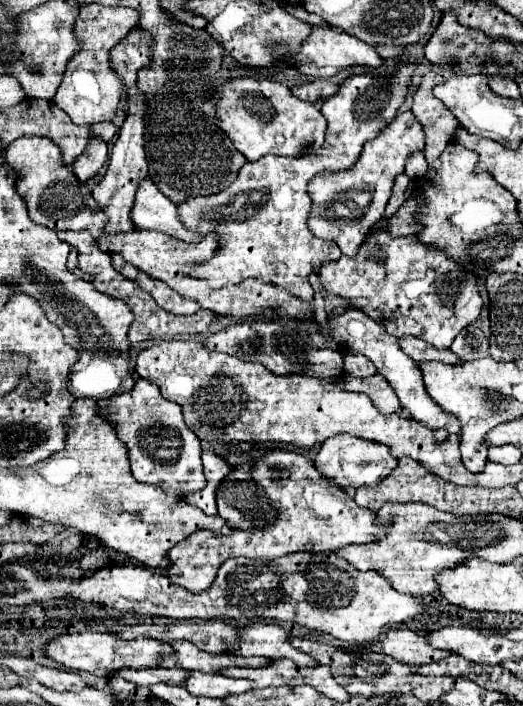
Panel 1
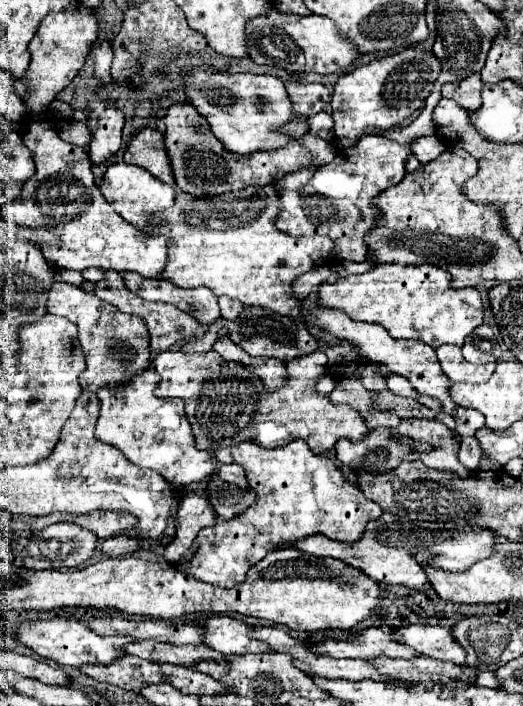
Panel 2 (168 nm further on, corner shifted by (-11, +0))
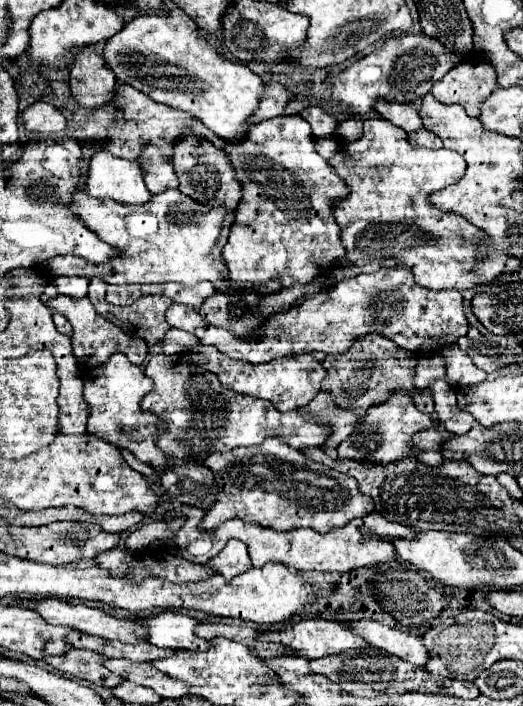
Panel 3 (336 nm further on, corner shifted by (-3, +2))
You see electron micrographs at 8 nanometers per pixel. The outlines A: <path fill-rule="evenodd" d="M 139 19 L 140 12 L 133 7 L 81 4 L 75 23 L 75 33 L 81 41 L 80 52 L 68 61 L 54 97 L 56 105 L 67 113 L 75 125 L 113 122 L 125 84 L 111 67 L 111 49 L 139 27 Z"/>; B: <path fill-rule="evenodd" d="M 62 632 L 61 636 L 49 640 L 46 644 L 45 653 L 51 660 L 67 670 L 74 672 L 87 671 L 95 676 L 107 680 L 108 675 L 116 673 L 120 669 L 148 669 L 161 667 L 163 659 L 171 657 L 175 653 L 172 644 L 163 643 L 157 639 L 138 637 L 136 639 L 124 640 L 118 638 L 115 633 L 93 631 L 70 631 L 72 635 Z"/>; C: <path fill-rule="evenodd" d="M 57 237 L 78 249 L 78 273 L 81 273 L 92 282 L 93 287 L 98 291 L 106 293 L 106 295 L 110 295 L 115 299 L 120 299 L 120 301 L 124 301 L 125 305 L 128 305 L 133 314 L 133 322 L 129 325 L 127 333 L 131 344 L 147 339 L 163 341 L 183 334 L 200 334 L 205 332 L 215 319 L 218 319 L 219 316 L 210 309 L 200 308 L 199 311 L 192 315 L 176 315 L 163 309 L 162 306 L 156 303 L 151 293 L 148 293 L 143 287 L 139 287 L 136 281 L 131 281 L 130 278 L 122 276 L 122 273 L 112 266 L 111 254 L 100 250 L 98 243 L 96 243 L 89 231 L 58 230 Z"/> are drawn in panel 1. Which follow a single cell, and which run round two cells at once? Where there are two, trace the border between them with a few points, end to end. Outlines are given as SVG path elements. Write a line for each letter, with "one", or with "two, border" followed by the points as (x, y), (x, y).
A: one
B: one
C: one

